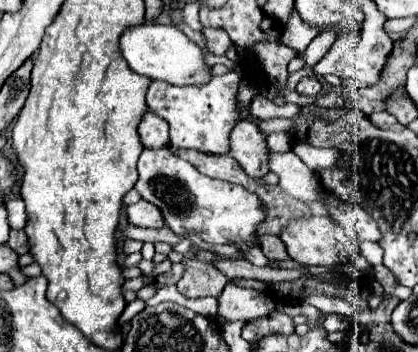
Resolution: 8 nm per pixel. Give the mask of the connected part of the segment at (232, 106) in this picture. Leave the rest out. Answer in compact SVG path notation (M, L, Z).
M230 72L228 76L214 76L206 88L180 88L154 80L148 88L146 102L150 112L168 122L174 148L196 150L202 154L228 154L232 128L246 118L246 112L240 112L238 104L238 84L240 78L236 72Z

